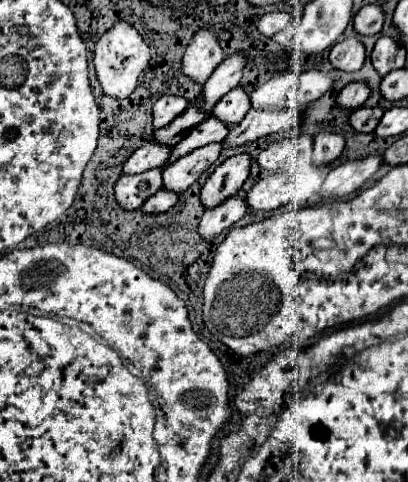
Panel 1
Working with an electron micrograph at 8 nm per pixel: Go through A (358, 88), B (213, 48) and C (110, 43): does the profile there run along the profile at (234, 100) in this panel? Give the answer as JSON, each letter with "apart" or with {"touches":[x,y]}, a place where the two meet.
{"A":"apart","B":"apart","C":"apart"}

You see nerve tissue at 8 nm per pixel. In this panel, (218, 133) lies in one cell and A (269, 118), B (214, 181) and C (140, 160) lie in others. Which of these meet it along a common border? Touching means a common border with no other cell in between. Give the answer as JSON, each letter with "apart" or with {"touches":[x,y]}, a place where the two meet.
{"A":{"touches":[226,135]},"B":"apart","C":{"touches":[170,155]}}

